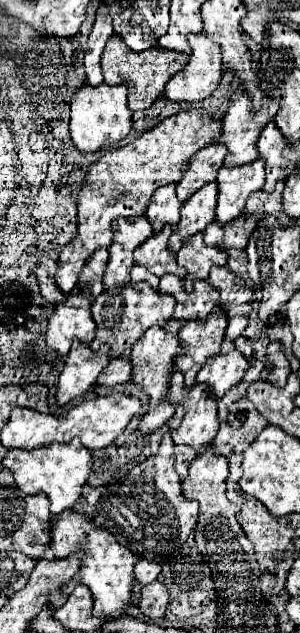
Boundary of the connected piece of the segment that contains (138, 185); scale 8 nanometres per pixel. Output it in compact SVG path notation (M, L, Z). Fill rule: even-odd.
M199 109L181 111L177 115L163 119L159 125L143 133L133 143L107 151L97 163L93 163L89 167L89 173L83 181L77 199L79 203L77 237L61 251L59 257L59 271L55 275L55 283L59 285L59 289L69 293L77 285L79 273L89 261L89 257L97 249L111 245L113 241L111 223L115 219L141 217L145 213L145 207L149 205L149 199L153 199L153 193L167 183L177 183L191 155L197 149L211 145L219 135L221 135L221 121L215 121L211 115Z

